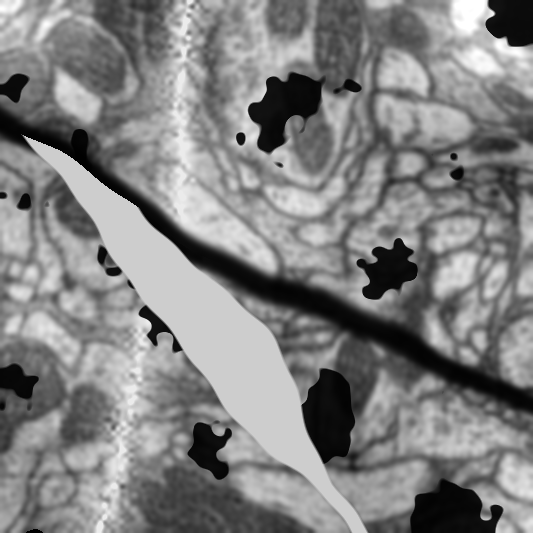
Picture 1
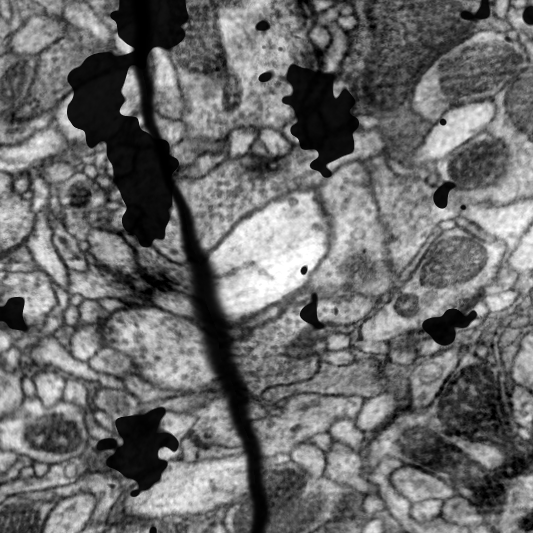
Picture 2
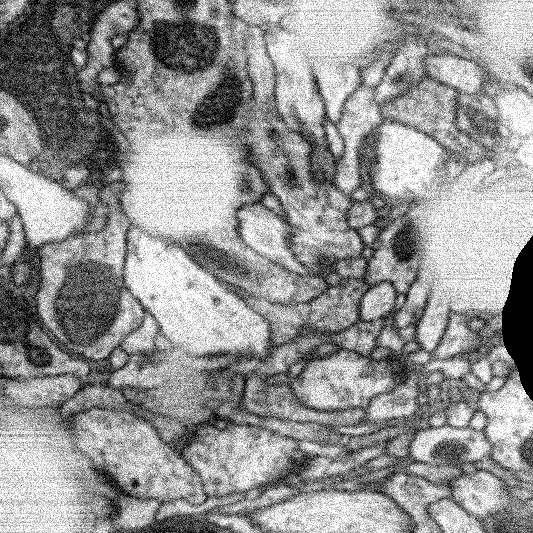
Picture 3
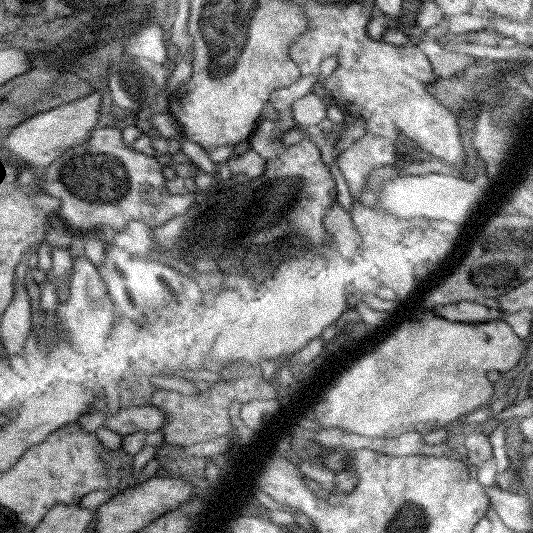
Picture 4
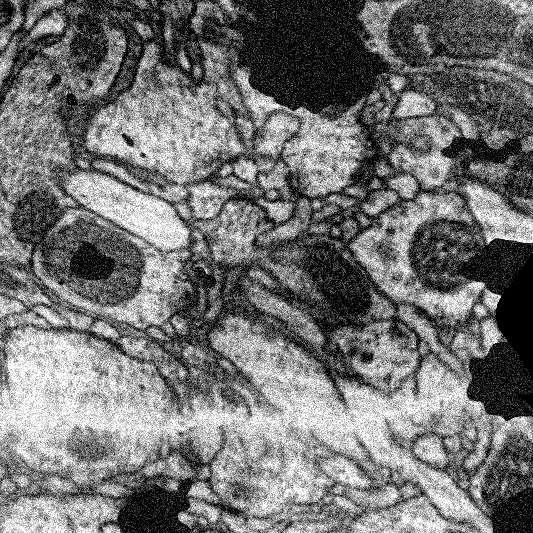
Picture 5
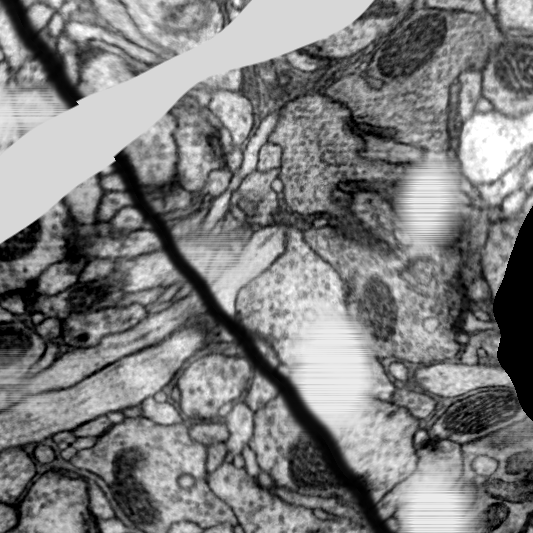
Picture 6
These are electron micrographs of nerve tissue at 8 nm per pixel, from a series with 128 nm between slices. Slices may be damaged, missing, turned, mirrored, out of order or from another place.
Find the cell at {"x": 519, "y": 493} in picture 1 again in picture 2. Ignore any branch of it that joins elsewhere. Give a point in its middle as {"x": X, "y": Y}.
{"x": 69, "y": 518}

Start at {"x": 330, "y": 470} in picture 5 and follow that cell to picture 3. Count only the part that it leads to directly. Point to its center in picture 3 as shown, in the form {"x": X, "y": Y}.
{"x": 443, "y": 446}

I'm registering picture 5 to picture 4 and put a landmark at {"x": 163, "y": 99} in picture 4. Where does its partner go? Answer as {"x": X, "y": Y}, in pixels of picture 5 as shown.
{"x": 385, "y": 151}

